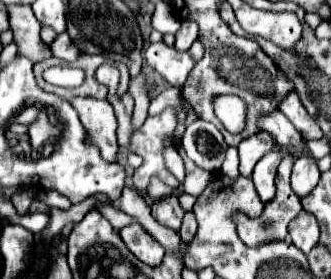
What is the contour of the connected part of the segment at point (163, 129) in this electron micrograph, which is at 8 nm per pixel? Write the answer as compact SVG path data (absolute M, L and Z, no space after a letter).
M165 108L161 114L147 118L145 124L133 134L131 152L143 158L143 164L133 172L131 178L133 188L137 188L137 192L145 190L151 176L159 176L161 182L165 182L173 190L179 186L177 178L167 170L163 160L165 138L171 136L175 128L177 128L177 112L175 108Z

